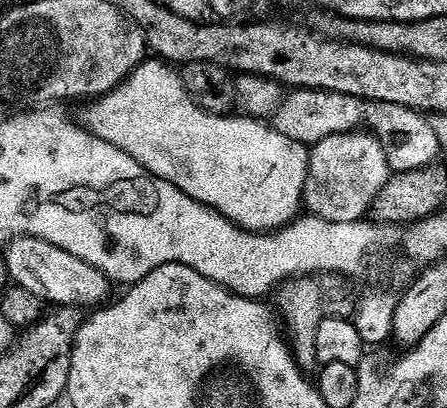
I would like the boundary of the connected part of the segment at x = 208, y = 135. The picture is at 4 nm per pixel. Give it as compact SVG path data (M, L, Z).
M182 63L184 64L180 65L179 68L156 69L154 80L138 80L135 82L134 88L119 86L113 92L108 92L97 97L93 101L94 108L98 111L99 126L97 125L97 127L104 133L106 139L110 140L116 147L127 152L132 158L136 158L136 162L140 162L140 166L144 166L144 170L148 170L150 175L160 178L172 186L176 186L176 190L188 194L188 198L192 198L212 210L216 210L221 216L228 218L236 226L246 228L250 232L273 232L276 228L283 228L283 226L290 223L292 218L299 215L300 209L303 207L302 187L306 181L307 145L301 144L299 141L294 141L273 123L270 123L271 125L265 124L264 121L257 120L254 116L225 116L222 112L213 112L212 109L205 108L202 105L202 95L208 90L211 91L211 77L207 73L205 76L198 69L201 67L195 66L193 63Z

